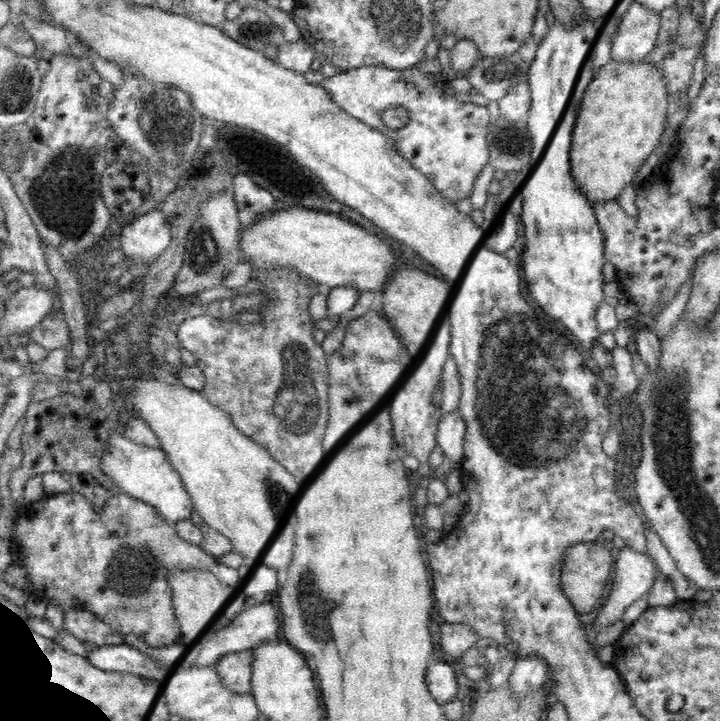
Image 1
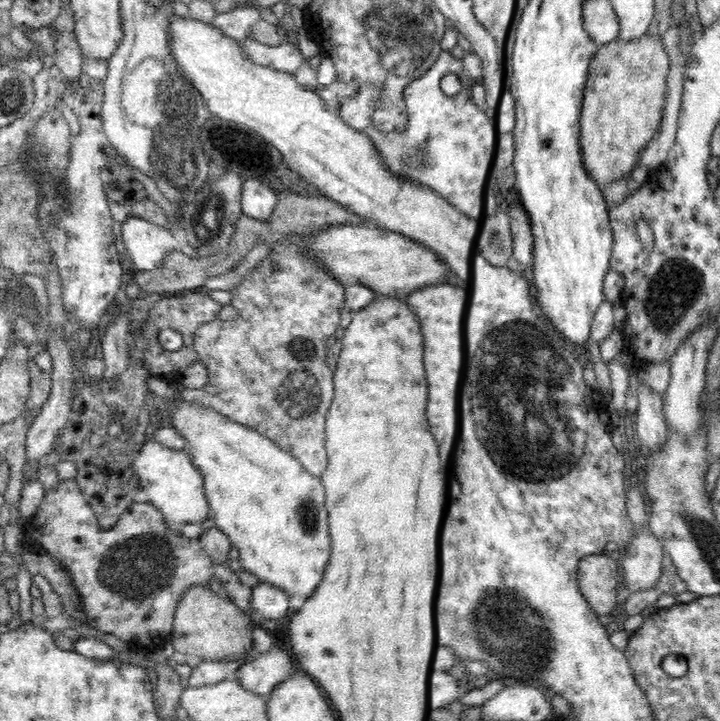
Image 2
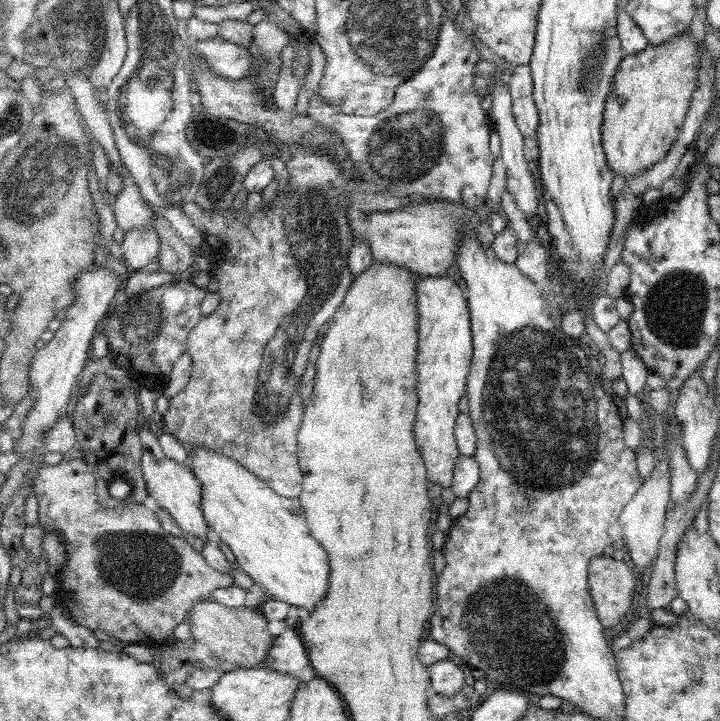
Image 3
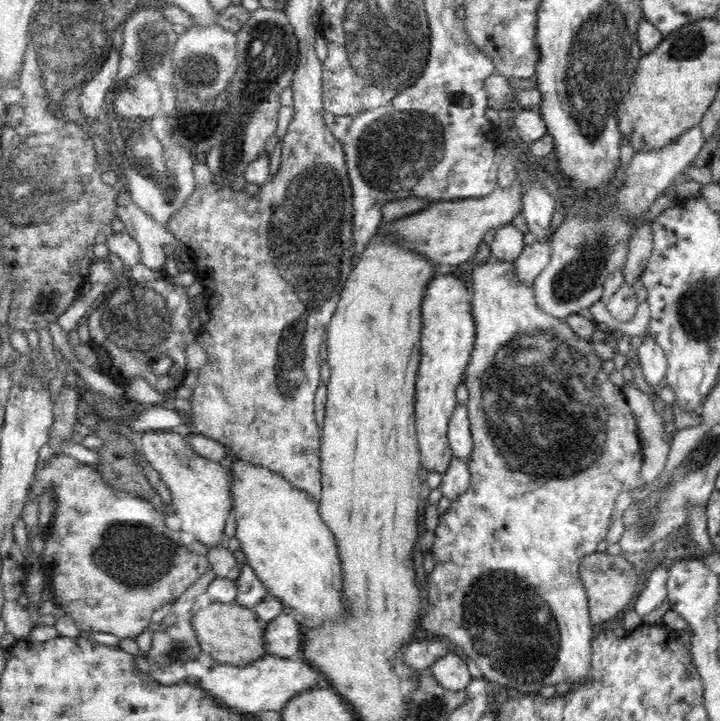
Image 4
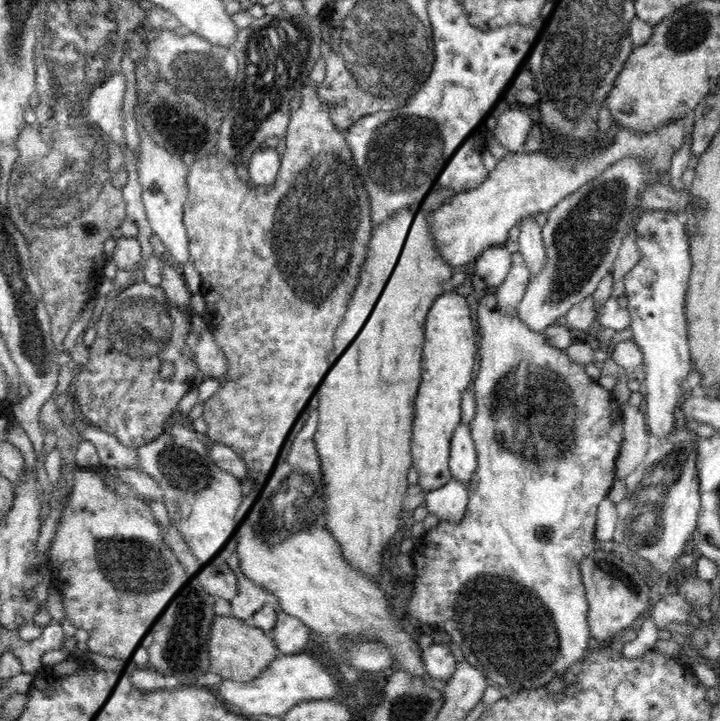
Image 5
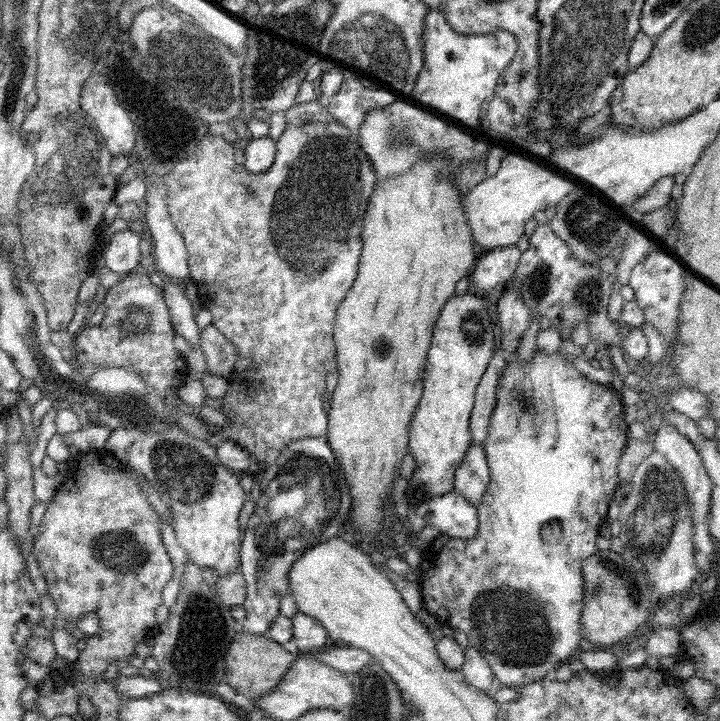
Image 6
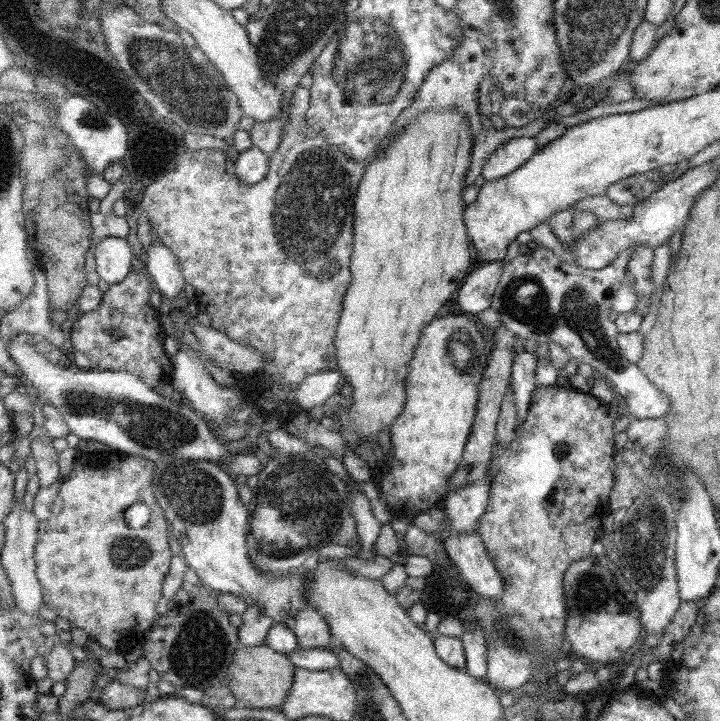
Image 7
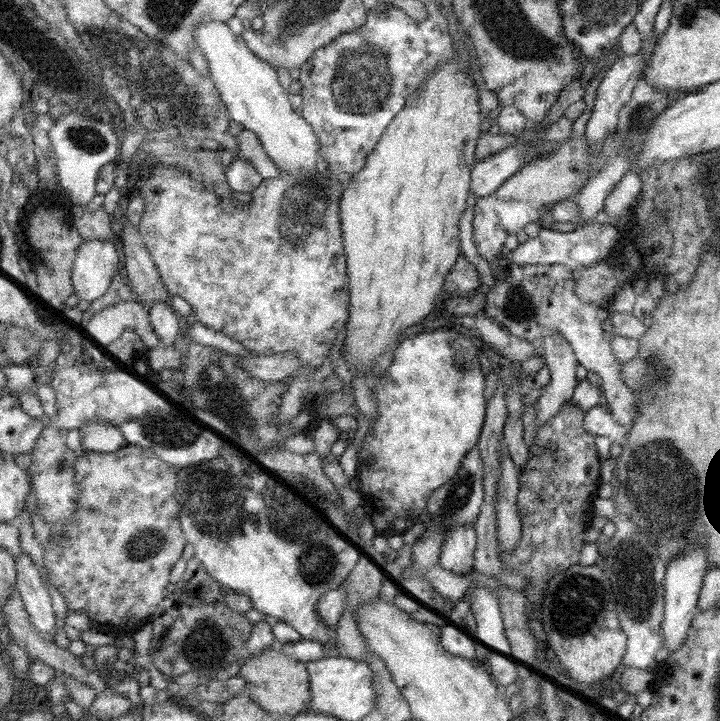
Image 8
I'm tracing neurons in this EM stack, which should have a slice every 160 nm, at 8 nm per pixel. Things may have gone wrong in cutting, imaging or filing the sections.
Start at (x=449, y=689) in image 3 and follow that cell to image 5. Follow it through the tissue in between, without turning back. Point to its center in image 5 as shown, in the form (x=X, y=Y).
(x=440, y=662)

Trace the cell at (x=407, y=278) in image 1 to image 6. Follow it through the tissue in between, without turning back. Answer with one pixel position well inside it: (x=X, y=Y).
(x=464, y=345)

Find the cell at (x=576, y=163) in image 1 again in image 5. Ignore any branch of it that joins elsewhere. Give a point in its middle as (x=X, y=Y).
(x=667, y=78)

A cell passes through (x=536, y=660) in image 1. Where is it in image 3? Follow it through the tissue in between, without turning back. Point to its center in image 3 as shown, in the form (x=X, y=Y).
(x=501, y=709)

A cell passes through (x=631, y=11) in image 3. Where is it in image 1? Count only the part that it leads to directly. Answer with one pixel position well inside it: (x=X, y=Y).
(x=636, y=36)

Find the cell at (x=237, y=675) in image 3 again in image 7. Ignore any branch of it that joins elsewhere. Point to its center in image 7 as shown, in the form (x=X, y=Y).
(x=333, y=695)

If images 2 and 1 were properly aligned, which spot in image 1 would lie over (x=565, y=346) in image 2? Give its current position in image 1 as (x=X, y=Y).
(x=568, y=331)

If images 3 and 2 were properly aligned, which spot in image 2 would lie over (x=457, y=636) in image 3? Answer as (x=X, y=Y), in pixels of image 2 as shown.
(x=447, y=640)

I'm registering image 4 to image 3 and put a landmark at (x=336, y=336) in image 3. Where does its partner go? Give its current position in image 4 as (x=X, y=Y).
(x=337, y=334)

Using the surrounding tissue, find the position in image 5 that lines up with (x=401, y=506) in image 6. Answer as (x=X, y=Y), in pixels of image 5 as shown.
(x=391, y=505)

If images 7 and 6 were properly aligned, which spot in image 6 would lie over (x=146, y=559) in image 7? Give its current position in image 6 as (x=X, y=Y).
(x=148, y=556)

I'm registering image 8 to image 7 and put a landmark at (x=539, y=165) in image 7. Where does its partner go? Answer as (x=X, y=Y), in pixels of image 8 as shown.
(x=537, y=168)

